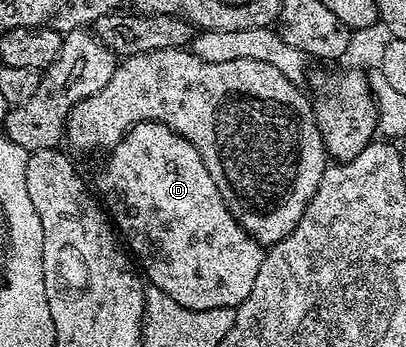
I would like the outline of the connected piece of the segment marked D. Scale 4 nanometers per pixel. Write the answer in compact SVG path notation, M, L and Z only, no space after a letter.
M143 121L137 125L133 125L131 129L125 132L118 144L111 146L108 162L104 165L104 170L96 177L95 188L100 188L99 196L102 198L103 208L106 210L111 224L114 226L117 234L122 238L123 244L126 246L127 252L138 262L139 268L142 270L143 276L148 277L151 288L160 289L166 295L170 295L170 299L174 299L174 303L178 303L187 309L194 311L210 311L211 309L236 309L246 299L246 295L250 295L250 291L254 291L254 279L258 279L258 267L262 267L262 259L264 258L266 249L248 234L238 222L235 221L234 215L226 207L223 202L222 195L218 191L218 187L214 187L214 179L210 179L210 171L206 171L206 163L202 163L202 155L198 155L198 151L192 146L190 141L182 139L182 135L178 135L170 127L166 127L162 123L154 123L153 121Z

